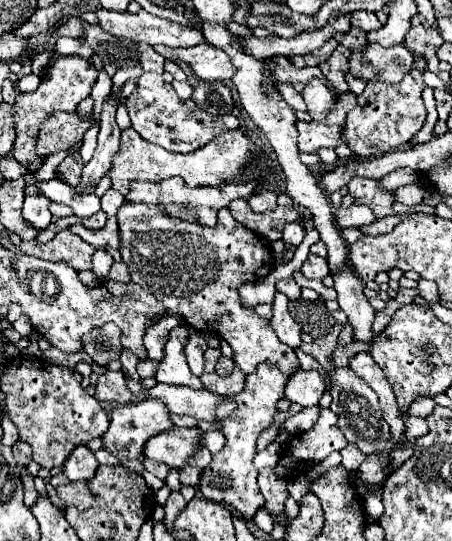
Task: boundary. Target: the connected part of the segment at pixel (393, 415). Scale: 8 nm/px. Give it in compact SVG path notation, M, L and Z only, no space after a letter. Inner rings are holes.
M356 354L350 362L350 368L378 394L380 398L380 408L384 414L384 420L390 424L390 434L392 438L400 438L404 440L404 416L400 416L402 412L398 410L396 404L396 394L390 386L390 382L384 378L384 372L380 370L380 366L372 360L370 354Z

